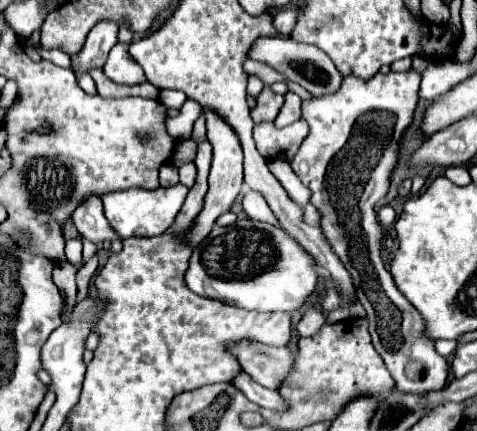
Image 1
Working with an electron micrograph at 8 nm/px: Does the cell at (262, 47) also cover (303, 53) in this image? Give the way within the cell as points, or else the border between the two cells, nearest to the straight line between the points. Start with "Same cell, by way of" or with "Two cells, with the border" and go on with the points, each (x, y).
Same cell, by way of (283, 49)

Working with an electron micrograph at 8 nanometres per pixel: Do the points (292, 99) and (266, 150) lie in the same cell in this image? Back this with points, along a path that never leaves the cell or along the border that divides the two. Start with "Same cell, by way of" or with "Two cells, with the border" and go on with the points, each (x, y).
Two cells, with the border (273, 120), (275, 126), (278, 126), (279, 128), (284, 128), (285, 126), (289, 126), (289, 124), (293, 124), (293, 122), (300, 120), (302, 117)

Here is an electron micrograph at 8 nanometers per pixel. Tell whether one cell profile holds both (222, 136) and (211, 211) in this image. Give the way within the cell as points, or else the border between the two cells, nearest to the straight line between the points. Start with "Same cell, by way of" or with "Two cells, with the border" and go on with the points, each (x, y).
Same cell, by way of (215, 174)

